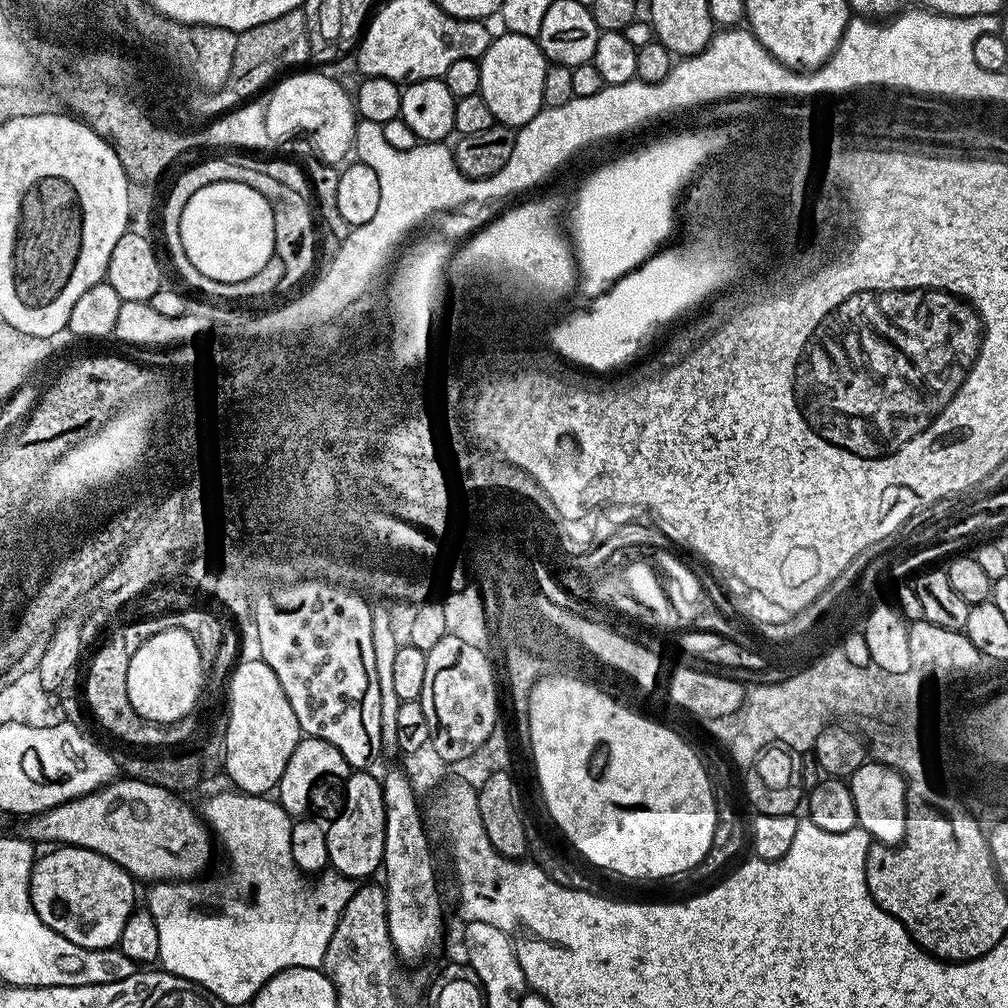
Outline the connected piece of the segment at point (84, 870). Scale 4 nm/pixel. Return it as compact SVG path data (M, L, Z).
M56 846L32 866L30 894L32 905L50 930L70 938L83 948L115 948L122 930L137 907L133 877L119 868L110 858L94 850Z

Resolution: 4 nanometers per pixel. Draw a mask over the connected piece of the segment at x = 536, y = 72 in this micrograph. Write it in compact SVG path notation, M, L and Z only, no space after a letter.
M505 31L503 35L497 35L492 45L479 59L480 91L478 94L486 102L486 106L490 106L490 114L494 114L497 124L519 130L544 107L542 81L546 78L546 70L550 62L533 37L510 31Z

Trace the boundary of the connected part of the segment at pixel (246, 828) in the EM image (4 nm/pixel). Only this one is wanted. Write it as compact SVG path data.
M239 790L232 792L216 792L204 804L202 808L202 819L208 825L213 837L224 847L224 852L228 855L228 873L225 876L216 876L213 880L205 878L193 878L191 880L165 880L151 885L148 892L148 904L146 911L154 918L154 926L158 926L158 950L160 951L159 967L165 972L174 974L178 978L186 978L194 982L200 988L205 988L207 992L216 996L225 1006L232 1004L251 1005L253 998L262 990L262 986L274 974L285 972L288 968L320 968L324 963L326 946L336 929L336 923L340 917L341 905L336 904L336 880L335 875L321 875L313 884L307 884L305 873L300 871L300 867L294 862L294 856L290 850L290 834L292 833L293 817L289 816L286 809L275 799L267 795L250 796Z

